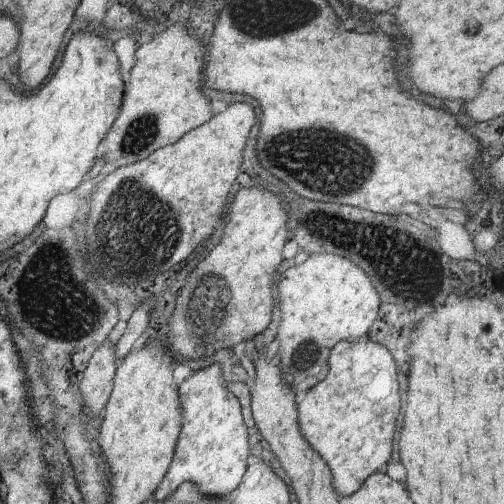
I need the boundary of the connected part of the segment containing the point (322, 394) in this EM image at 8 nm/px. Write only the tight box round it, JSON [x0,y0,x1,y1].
[298,339,400,496]

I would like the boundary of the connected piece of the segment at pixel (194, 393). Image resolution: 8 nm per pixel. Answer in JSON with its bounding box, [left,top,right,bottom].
[152,362,248,502]

